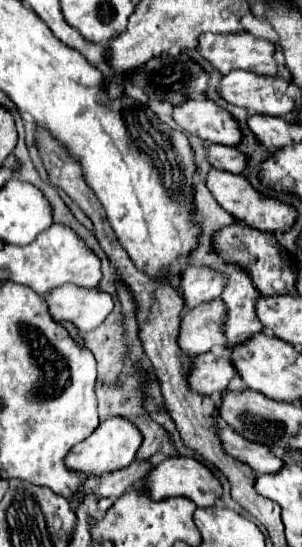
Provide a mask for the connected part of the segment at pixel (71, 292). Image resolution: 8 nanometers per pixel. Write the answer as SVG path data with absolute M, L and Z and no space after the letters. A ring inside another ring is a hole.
M64 284L48 292L48 310L54 320L74 322L80 334L98 328L114 310L114 300L100 288L82 288Z

